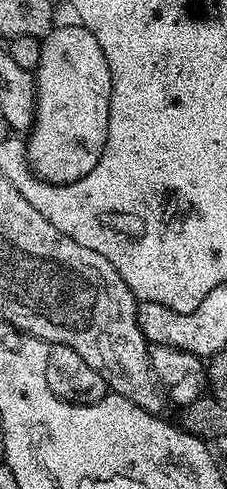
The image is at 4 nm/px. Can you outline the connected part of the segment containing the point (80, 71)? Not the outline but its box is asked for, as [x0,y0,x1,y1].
[27,23,111,185]

